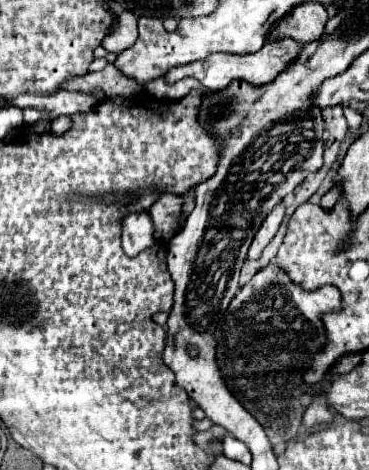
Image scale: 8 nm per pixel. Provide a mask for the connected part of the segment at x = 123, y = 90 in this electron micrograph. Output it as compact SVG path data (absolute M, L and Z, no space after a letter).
M106 65L98 73L86 73L74 79L68 79L60 85L64 91L82 91L82 93L92 93L94 89L102 89L106 97L132 97L143 91L143 86L136 83L134 79L122 75L116 71L114 65Z

